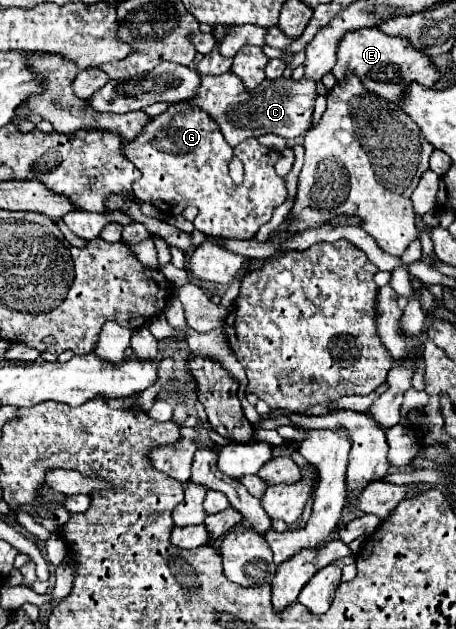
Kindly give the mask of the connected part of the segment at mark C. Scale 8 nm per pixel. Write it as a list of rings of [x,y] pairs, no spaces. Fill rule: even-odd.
[[[233,73],[223,75],[201,75],[201,85],[197,87],[195,97],[187,99],[187,105],[199,107],[209,113],[209,117],[219,125],[225,141],[229,145],[237,145],[243,139],[259,137],[263,133],[275,133],[285,139],[297,139],[311,127],[311,115],[315,105],[315,83],[307,79],[293,81],[279,77],[275,81],[265,79],[253,91],[245,91],[241,87],[241,79]]]

